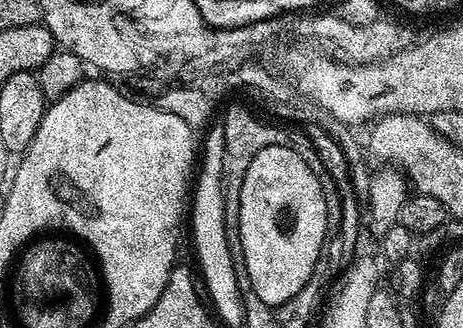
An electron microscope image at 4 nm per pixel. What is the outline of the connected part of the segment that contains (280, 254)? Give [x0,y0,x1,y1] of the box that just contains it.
[239,146,326,310]

